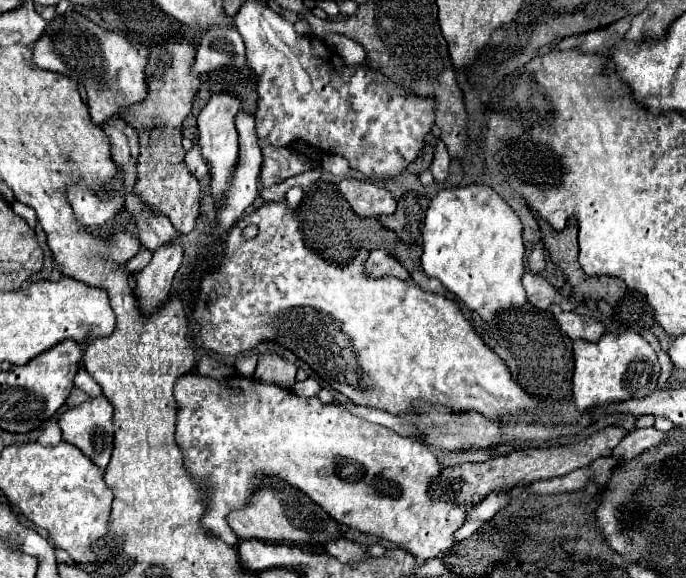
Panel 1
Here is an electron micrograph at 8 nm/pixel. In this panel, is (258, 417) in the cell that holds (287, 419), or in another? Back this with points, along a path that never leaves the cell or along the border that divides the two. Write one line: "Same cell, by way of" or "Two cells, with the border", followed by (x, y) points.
Same cell, by way of (286, 423)

